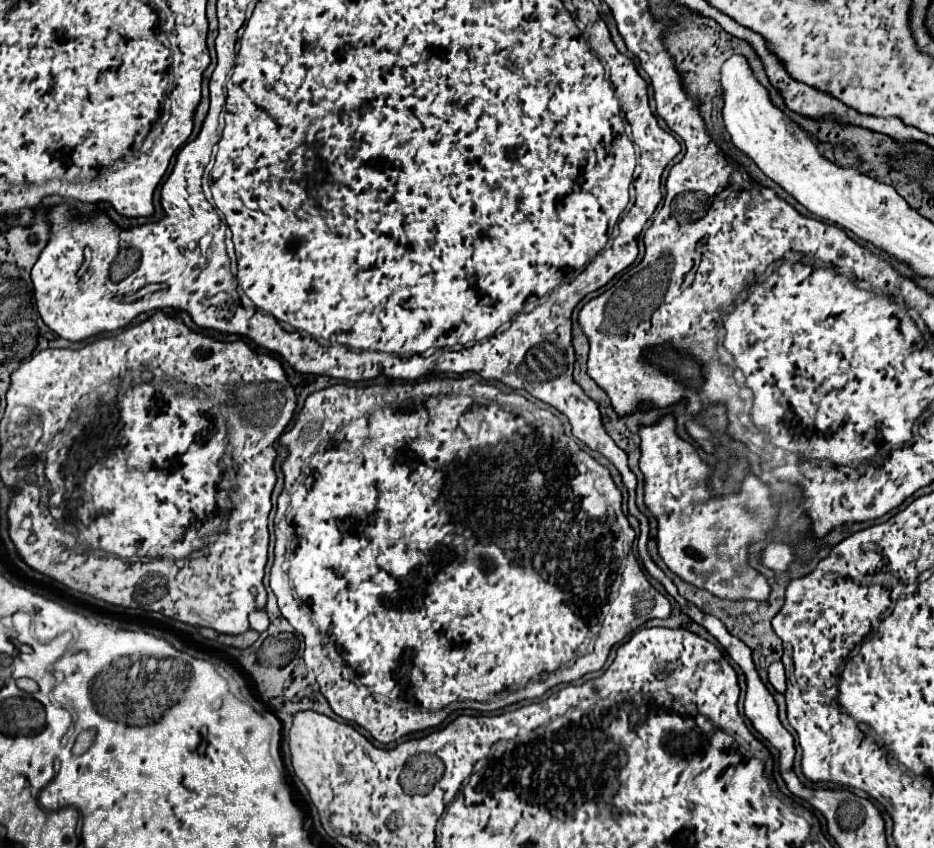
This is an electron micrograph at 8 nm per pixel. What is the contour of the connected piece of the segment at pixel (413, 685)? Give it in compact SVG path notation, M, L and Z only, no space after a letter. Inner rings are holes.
M447 376L369 388L349 388L345 384L337 384L305 398L293 426L281 434L279 444L287 446L289 454L281 464L285 488L279 496L275 514L275 564L271 568L271 590L277 596L281 614L297 632L303 634L305 664L315 672L321 694L327 698L333 712L365 728L377 742L389 744L405 734L429 728L429 714L457 700L491 702L503 698L507 706L525 698L543 696L555 684L573 682L587 672L601 670L611 646L621 642L627 634L639 630L647 620L669 618L669 600L649 584L637 558L631 554L635 532L625 514L621 526L621 492L615 488L609 470L593 456L583 452L573 438L565 436L563 424L557 416L535 406L521 394L503 394L491 384L477 384L473 378ZM289 484L293 484L291 506L285 512Z

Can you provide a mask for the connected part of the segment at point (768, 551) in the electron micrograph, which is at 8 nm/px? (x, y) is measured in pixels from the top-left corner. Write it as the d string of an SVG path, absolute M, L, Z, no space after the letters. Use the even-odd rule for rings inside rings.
M771 544L763 550L761 554L761 562L775 570L775 572L783 572L787 570L787 566L793 562L793 554L791 554L791 548L787 544Z

